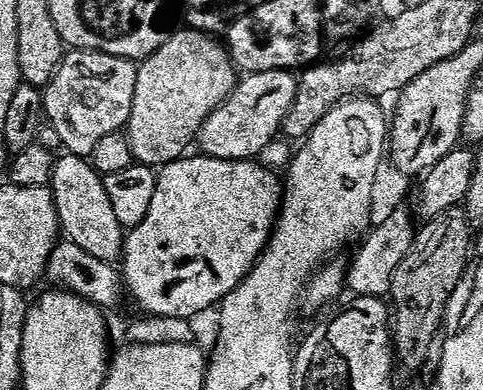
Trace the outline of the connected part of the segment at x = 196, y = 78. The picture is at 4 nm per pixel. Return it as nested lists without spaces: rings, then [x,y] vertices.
[[[183,27],[175,33],[175,31],[169,32],[165,36],[164,42],[154,50],[154,52],[146,58],[143,58],[136,66],[136,78],[134,79],[134,103],[130,103],[130,115],[128,116],[128,124],[126,126],[126,136],[128,138],[128,146],[132,152],[133,158],[141,165],[150,165],[153,167],[159,167],[170,163],[174,159],[185,156],[188,144],[197,140],[200,125],[206,119],[206,115],[210,115],[210,111],[214,111],[219,105],[227,99],[230,95],[230,91],[235,87],[238,80],[237,70],[234,68],[232,61],[228,57],[227,48],[219,40],[216,41],[211,32],[202,29],[193,29],[191,27]]]

